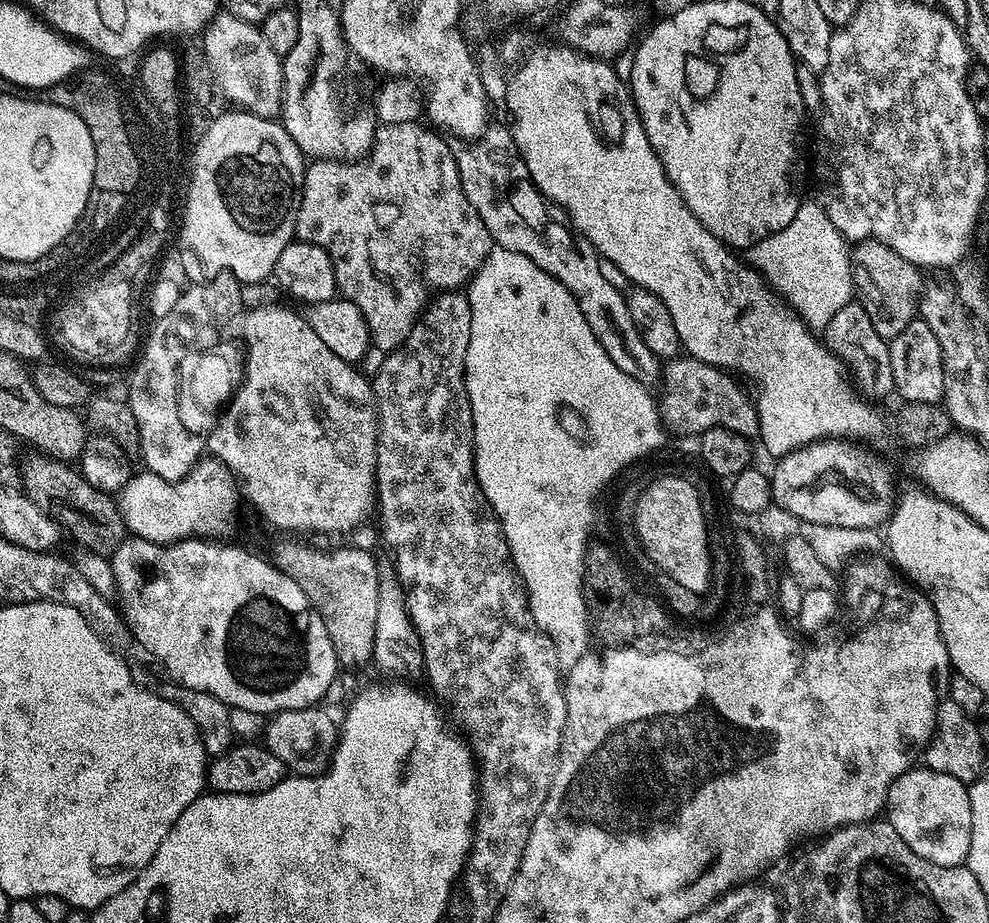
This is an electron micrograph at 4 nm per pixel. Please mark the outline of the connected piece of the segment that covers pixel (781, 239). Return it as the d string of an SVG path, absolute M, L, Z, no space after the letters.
M809 202L801 203L783 228L757 240L747 249L746 256L765 285L809 329L823 330L830 318L838 314L842 306L849 304L854 296L852 267L848 264L849 251L844 237L826 218L820 205Z

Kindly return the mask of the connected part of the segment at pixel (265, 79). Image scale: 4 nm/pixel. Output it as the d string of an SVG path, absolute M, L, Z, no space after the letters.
M220 12L204 29L200 47L216 75L221 97L236 102L262 120L275 121L283 111L284 76L281 55L255 24L231 13Z

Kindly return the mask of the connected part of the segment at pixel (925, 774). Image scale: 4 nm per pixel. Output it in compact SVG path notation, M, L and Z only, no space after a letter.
M913 767L895 779L887 792L888 821L919 857L935 865L959 867L967 861L972 845L973 810L968 789L951 775Z

